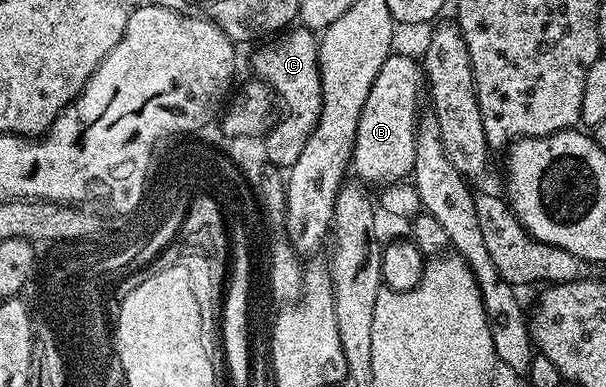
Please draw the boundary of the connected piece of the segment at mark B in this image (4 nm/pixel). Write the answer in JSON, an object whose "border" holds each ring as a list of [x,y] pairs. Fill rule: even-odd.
{"border":[[[393,54],[386,58],[386,62],[382,62],[382,70],[378,70],[378,78],[374,78],[374,86],[370,86],[366,106],[362,106],[362,114],[358,118],[350,165],[357,181],[368,186],[387,186],[399,184],[411,177],[418,123],[416,91],[423,89],[425,84],[423,67],[417,61],[415,64],[410,57]]]}

